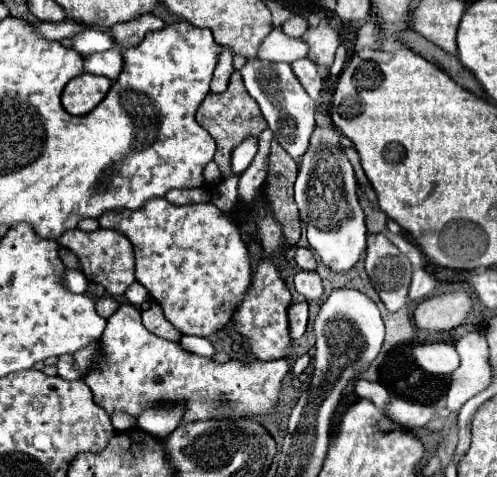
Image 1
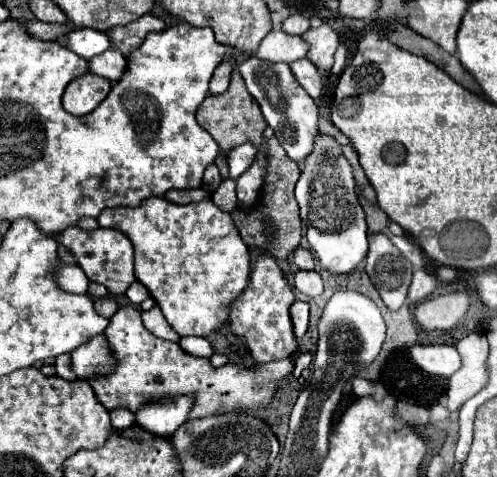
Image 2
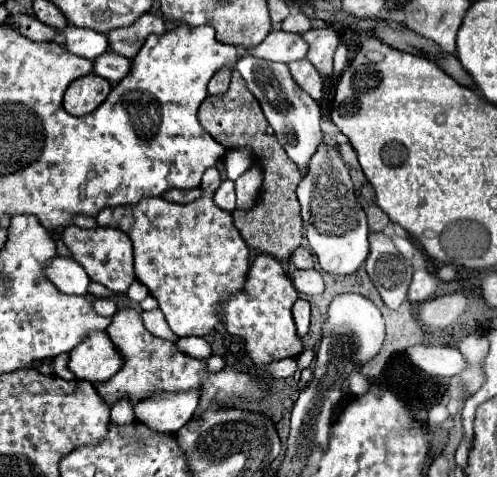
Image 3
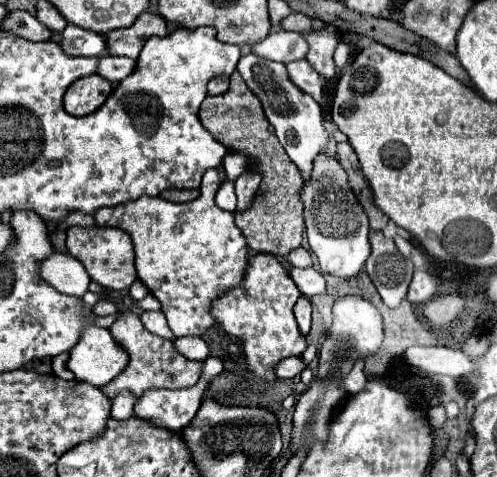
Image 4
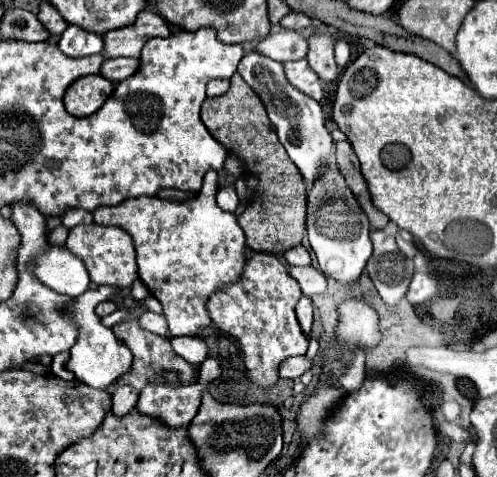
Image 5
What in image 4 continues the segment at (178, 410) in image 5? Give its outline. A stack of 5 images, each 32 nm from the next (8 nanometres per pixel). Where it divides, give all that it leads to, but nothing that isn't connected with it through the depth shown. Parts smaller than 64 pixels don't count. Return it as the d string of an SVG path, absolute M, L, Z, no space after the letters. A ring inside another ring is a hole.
M208 357L204 362L204 368L202 378L198 381L196 386L192 388L184 388L184 390L148 390L144 394L144 398L140 402L136 402L134 406L134 414L150 424L154 424L156 428L162 428L162 430L172 430L172 432L178 432L182 430L184 426L190 424L190 420L194 418L194 414L198 412L200 408L200 402L202 402L202 394L204 394L204 388L207 388L208 382L222 373L223 363L219 358Z

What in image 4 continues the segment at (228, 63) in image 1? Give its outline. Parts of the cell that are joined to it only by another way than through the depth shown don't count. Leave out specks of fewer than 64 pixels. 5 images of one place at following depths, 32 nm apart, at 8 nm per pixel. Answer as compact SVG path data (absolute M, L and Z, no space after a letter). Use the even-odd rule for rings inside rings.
M216 76L208 82L208 94L210 96L216 96L216 94L224 94L228 90L228 84L230 84L230 78L228 76Z

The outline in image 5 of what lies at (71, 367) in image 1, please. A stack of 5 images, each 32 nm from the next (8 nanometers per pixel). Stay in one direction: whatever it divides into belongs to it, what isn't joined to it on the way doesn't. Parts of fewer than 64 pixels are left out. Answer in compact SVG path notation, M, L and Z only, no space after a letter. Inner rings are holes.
M70 352L56 354L56 356L52 358L52 364L50 364L52 372L54 372L58 378L62 378L62 380L74 380L72 372L66 368L66 362L68 362L68 358L70 358Z

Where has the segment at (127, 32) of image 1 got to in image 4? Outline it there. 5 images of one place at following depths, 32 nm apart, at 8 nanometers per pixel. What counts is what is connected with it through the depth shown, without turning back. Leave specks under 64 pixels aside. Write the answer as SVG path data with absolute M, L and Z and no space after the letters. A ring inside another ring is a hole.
M142 12L138 20L128 28L118 28L106 34L106 52L114 56L136 58L150 36L166 36L166 20L160 14Z

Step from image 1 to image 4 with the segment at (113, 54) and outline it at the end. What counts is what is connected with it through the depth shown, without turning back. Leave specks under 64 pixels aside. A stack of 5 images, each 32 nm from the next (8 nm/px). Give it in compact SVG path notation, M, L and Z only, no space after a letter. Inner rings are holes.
M100 56L98 60L98 68L96 74L100 74L102 78L110 80L112 84L122 82L130 72L134 70L134 60L132 58L120 58L120 56Z

